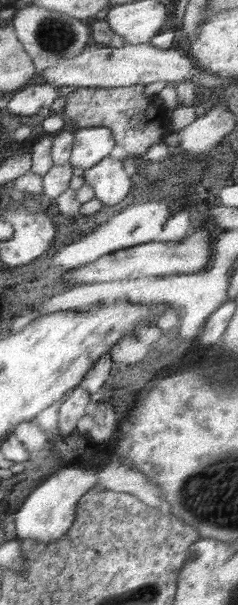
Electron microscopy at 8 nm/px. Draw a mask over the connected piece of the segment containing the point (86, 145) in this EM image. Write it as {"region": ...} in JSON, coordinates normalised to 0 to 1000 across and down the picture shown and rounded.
{"region":[[[437,208],[336,212],[307,221],[290,268],[345,279],[395,276],[437,261],[462,260],[487,238],[466,212]]]}

